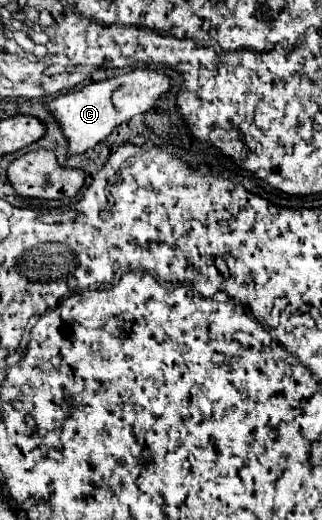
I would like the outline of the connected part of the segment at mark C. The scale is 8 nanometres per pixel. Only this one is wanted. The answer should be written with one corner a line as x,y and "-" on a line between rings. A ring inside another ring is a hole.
135,68
127,74
113,76
103,82
93,82
83,86
81,90
73,90
67,94
57,96
55,100
47,102
47,110
57,120
69,150
67,154
83,154
85,150
93,148
97,142
105,140
117,126
129,122
137,114
145,114
155,100
169,90
169,78
149,68

